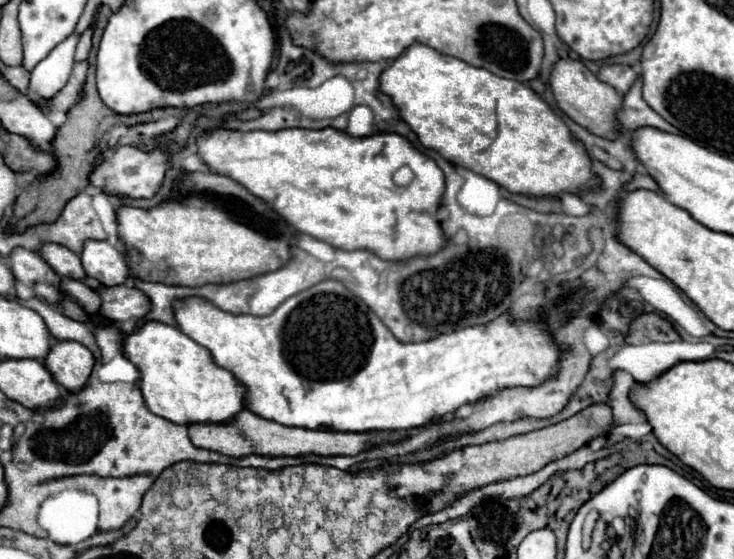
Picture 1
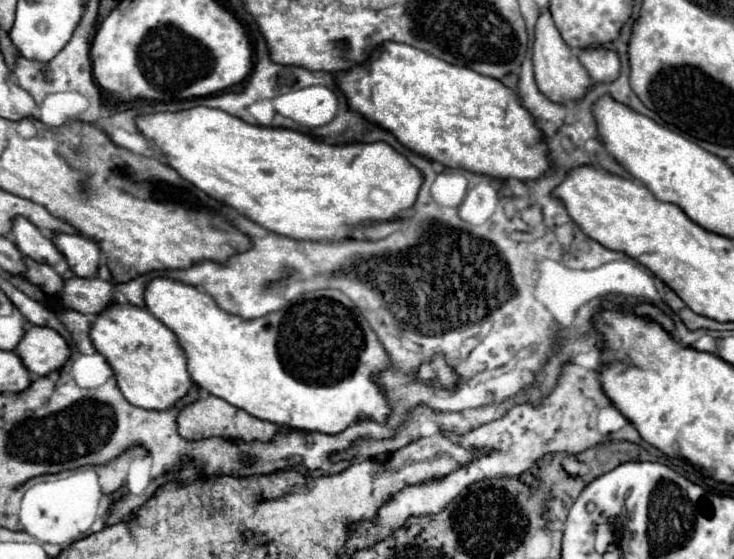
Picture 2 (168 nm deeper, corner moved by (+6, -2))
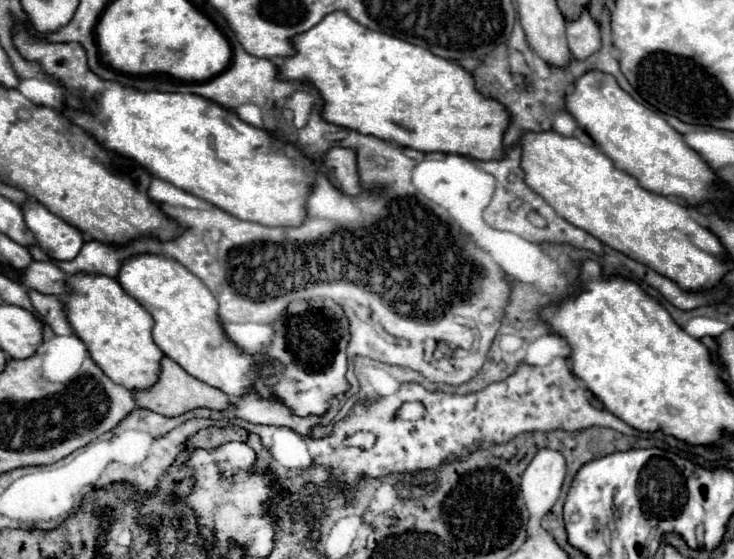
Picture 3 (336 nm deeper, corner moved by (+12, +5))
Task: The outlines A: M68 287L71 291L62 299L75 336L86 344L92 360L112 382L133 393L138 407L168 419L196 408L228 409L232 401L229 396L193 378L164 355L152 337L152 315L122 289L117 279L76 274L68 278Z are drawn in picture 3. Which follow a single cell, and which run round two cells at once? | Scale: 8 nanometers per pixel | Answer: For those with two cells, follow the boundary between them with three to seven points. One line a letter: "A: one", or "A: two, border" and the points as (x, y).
A: two, border (164, 355), (156, 381), (149, 388), (133, 393)

